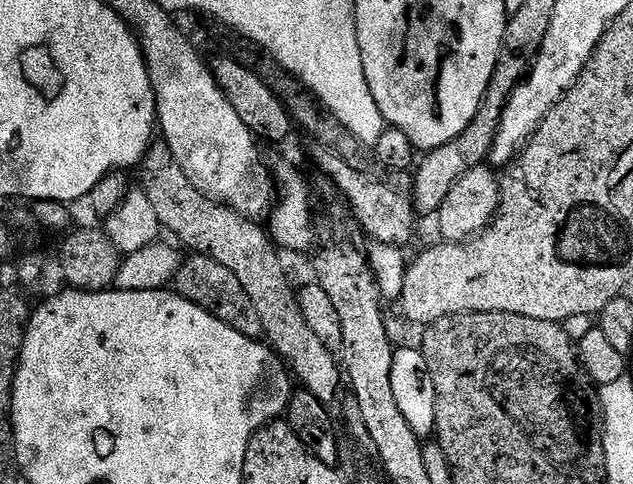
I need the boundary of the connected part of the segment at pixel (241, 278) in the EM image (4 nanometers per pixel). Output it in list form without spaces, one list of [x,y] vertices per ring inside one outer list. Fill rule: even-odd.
[[[153,143],[139,165],[139,187],[150,198],[154,214],[158,214],[161,229],[173,232],[189,249],[189,253],[198,256],[212,256],[250,294],[258,318],[262,318],[263,339],[270,345],[271,351],[284,361],[291,375],[301,380],[303,387],[323,404],[335,405],[336,395],[342,388],[342,368],[337,357],[322,341],[315,336],[314,330],[306,326],[302,310],[298,306],[298,292],[288,281],[288,272],[280,261],[278,251],[271,235],[259,227],[257,221],[230,210],[225,204],[216,204],[207,200],[201,192],[190,186],[190,180],[182,174],[182,168],[170,154],[168,145]]]

